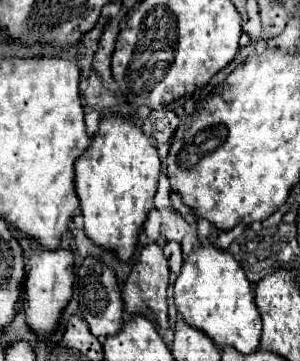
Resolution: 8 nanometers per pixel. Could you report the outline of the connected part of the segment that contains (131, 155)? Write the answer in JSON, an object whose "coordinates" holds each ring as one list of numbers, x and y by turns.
{"coordinates":[[107,113,99,121,99,129,91,139,91,145,85,149,83,157,75,163,75,191,81,201,85,217,85,233,97,245,113,249,119,259,127,261,137,245,137,235,143,229,147,213,153,209,153,197,157,191,157,179,161,173,161,161,157,149,151,143,151,137,131,121,131,115]]}

